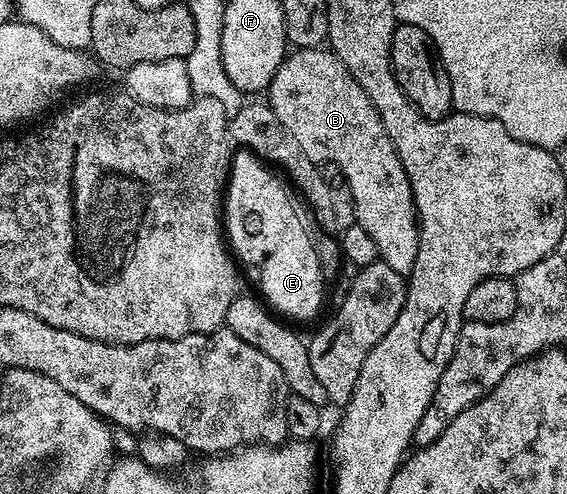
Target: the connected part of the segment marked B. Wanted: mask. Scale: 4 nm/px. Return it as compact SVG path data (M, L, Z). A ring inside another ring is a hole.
M296 48L284 57L277 75L271 80L270 93L271 110L291 132L301 151L305 151L309 159L336 165L343 172L343 178L347 180L347 186L351 188L353 195L356 222L365 227L373 243L377 243L379 260L393 267L393 271L410 275L413 263L417 263L419 246L419 219L415 216L413 191L405 175L405 167L401 167L401 159L397 155L395 145L389 139L373 103L369 103L369 95L361 91L357 79L353 79L353 75L349 75L339 58L326 48Z

